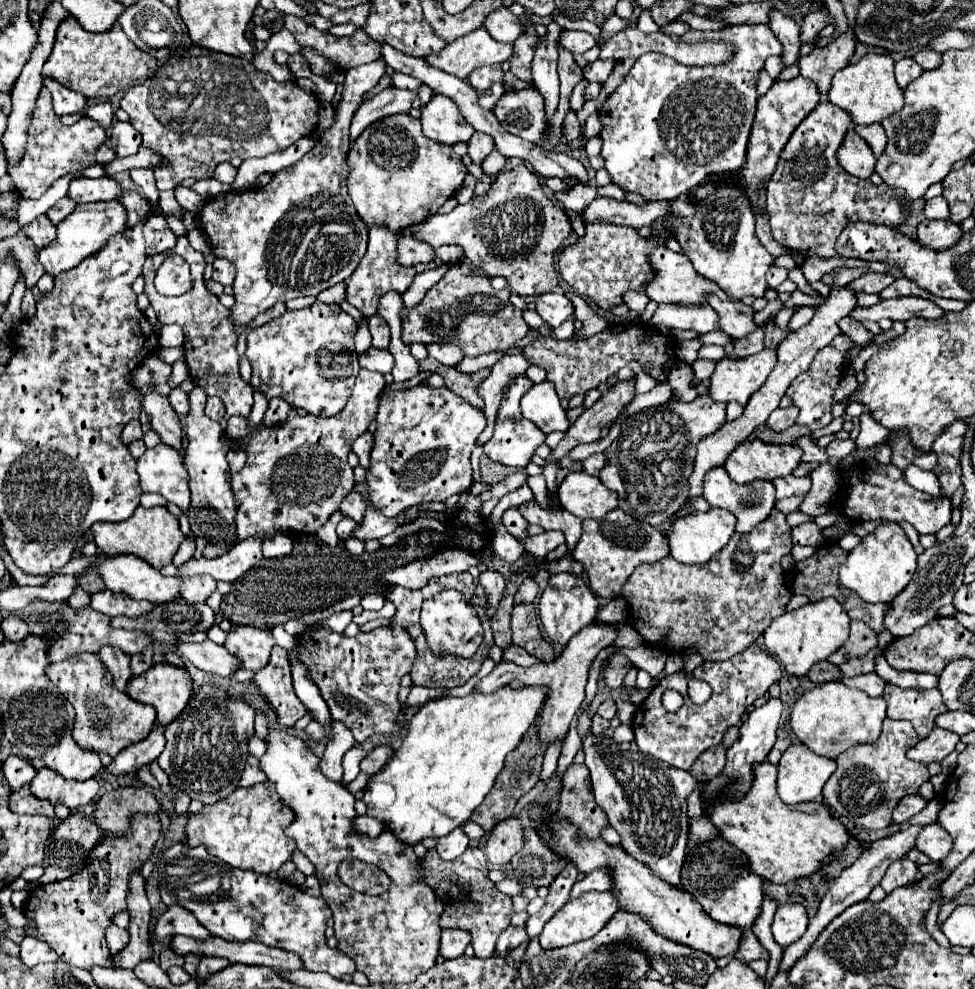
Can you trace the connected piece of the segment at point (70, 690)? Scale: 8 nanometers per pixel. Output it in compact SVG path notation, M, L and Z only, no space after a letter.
M86 652L84 656L72 656L72 660L50 664L48 676L60 688L60 692L68 696L76 710L72 734L78 742L116 744L116 752L120 752L122 746L144 740L154 726L156 710L132 700L126 692L116 692L116 688L112 688L112 678L108 672L104 672L98 656L90 656Z

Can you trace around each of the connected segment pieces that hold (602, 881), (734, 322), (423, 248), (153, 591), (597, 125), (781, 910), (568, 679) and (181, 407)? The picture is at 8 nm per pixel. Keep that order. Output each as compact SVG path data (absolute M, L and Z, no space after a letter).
M606 866L604 872L602 872L602 870L596 870L596 872L586 874L582 880L578 880L578 882L574 884L570 896L576 898L576 896L580 896L582 892L590 892L590 890L600 890L600 892L604 892L604 890L612 890L612 888L614 888L612 868Z
M710 296L708 304L718 312L720 328L736 340L746 338L750 332L754 332L758 328L754 322L754 308L744 302L718 300L716 296Z
M404 236L398 240L398 256L400 264L416 266L416 264L430 264L436 260L436 252L428 244L420 244L420 240L412 240L412 236Z
M124 554L124 556L110 556L108 560L102 560L98 564L98 572L104 580L104 584L112 590L112 592L124 592L134 600L148 600L152 604L162 604L162 602L170 602L176 596L180 596L180 586L182 580L178 576L162 576L158 570L154 570L148 562L144 562L142 558L136 558L132 554Z
M591 114L586 120L585 130L584 134L582 135L582 139L588 141L593 137L598 136L600 134L601 128L602 125L600 122L599 114Z
M798 902L782 904L774 914L774 924L772 924L774 940L782 948L786 948L806 932L806 924L808 924L808 914L802 904Z
M592 622L570 638L570 642L564 646L562 654L556 660L552 660L548 664L538 662L530 668L520 668L512 662L500 662L488 676L484 676L478 682L476 688L482 690L482 692L494 692L496 688L508 684L514 678L522 680L526 686L548 686L550 694L548 694L548 700L544 704L544 712L540 714L540 726L538 726L540 746L548 748L558 740L566 740L568 730L570 730L570 722L572 722L576 710L580 708L580 704L584 702L584 686L586 686L586 680L588 680L588 670L590 670L594 658L598 656L598 652L604 646L612 644L614 640L616 640L616 624L604 624L602 626L598 622Z
M174 388L174 390L170 392L168 400L170 400L172 408L174 408L180 416L186 416L186 412L188 412L188 394L186 394L182 388Z

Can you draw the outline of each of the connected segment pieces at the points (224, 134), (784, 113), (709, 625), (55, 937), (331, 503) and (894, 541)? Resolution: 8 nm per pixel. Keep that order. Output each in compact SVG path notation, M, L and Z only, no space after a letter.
M188 48L186 52L182 52L178 58L168 58L158 70L154 76L150 76L148 80L144 80L142 84L136 84L132 86L124 98L120 100L120 108L124 112L128 112L130 116L130 124L140 132L142 136L142 144L146 148L152 148L156 152L160 152L166 160L164 166L160 168L154 168L154 174L156 174L156 186L158 190L174 190L184 178L196 178L196 180L202 180L202 178L212 178L214 174L214 168L222 162L222 160L230 160L230 156L238 156L242 160L246 158L262 158L262 156L268 156L272 152L278 152L278 150L284 150L288 148L290 144L294 144L296 140L308 136L314 132L314 128L318 126L318 98L310 92L304 92L302 88L298 88L294 82L276 82L272 80L266 72L260 72L256 70L248 60L240 60L240 58L234 58L234 56L224 56L220 52L208 52L206 48Z
M802 76L786 80L786 82L774 82L772 88L758 98L758 106L756 106L756 116L754 116L754 124L750 130L750 140L748 140L748 152L746 152L746 162L740 170L736 170L738 180L734 180L734 184L746 192L750 206L754 210L756 216L756 236L760 240L760 244L776 258L782 254L788 254L786 246L778 244L770 232L770 224L768 224L768 212L760 212L758 210L758 194L760 188L768 184L770 176L774 174L774 168L778 164L780 152L786 146L788 138L792 136L792 132L796 130L796 126L814 110L814 106L820 102L820 94L816 92L816 86L810 84L810 80L804 80Z
M772 508L772 514L758 524L748 534L732 534L730 542L706 564L682 564L672 556L666 556L654 564L640 564L636 572L628 578L628 584L622 588L622 596L628 598L630 618L628 622L650 642L652 646L664 652L682 652L692 644L698 646L698 652L704 660L722 662L750 648L758 642L762 632L772 624L774 618L784 614L792 592L786 586L784 570L780 560L792 548L792 526L786 522L786 514L778 508Z
M134 814L130 820L130 834L106 834L88 856L86 866L60 882L50 882L44 886L36 886L30 890L28 900L24 904L24 916L34 922L34 926L26 928L26 936L44 940L50 944L62 962L90 970L90 966L110 966L110 954L106 946L104 932L112 924L112 918L126 910L126 898L128 898L128 880L132 872L138 872L146 860L150 860L154 846L160 838L162 824L156 814Z
M362 368L348 404L332 418L318 418L312 414L300 416L296 408L292 408L284 422L276 426L260 422L254 430L248 428L246 418L228 418L224 434L246 450L246 464L230 482L240 508L236 514L240 540L244 540L244 536L270 532L272 528L314 534L314 530L338 510L340 500L354 488L354 472L348 464L348 454L354 440L364 434L376 418L380 392L384 388L386 382L380 372Z
M880 524L872 534L848 552L846 562L840 566L840 584L856 592L864 602L892 602L912 580L918 568L918 556L898 524Z

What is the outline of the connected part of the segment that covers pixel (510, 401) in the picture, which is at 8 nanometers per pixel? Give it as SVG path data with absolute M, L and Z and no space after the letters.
M522 374L522 376L516 376L510 384L508 384L508 390L504 392L504 398L500 402L500 408L498 408L498 418L496 418L496 430L494 430L494 436L484 444L484 454L494 460L494 462L500 462L500 464L506 464L506 466L514 466L514 468L524 468L530 458L534 456L534 450L546 440L544 432L540 432L530 420L526 420L520 412L520 398L534 386L534 382Z

